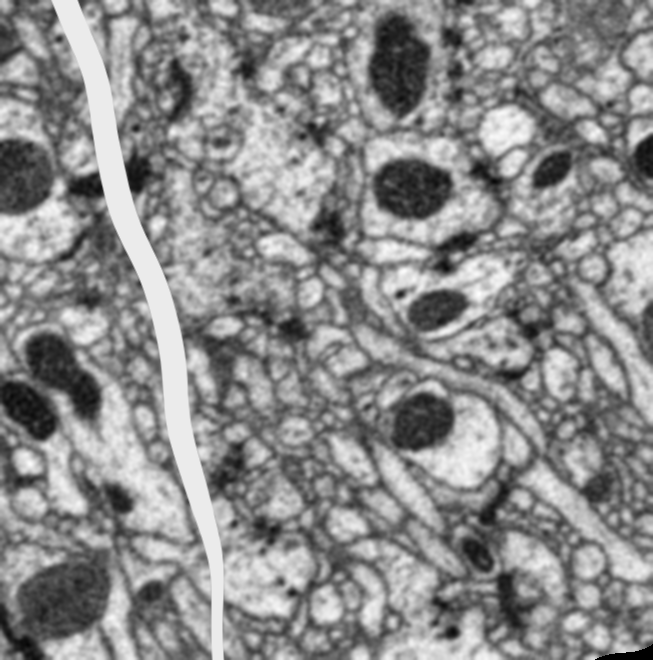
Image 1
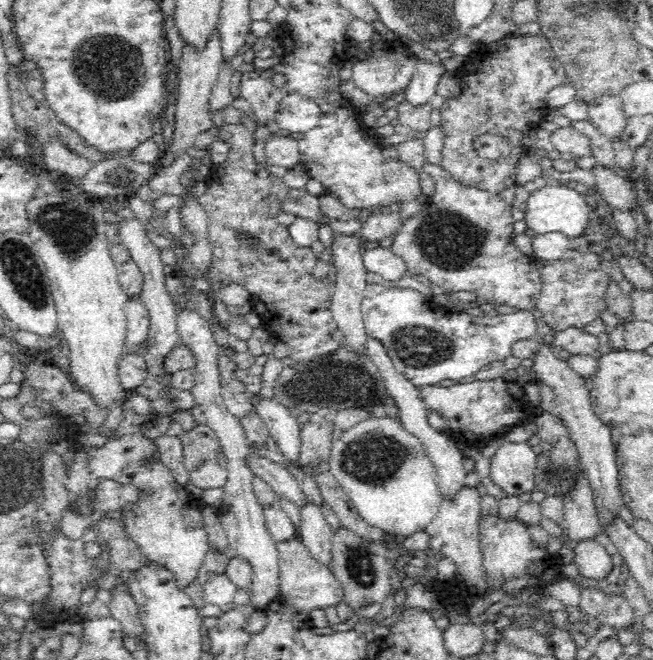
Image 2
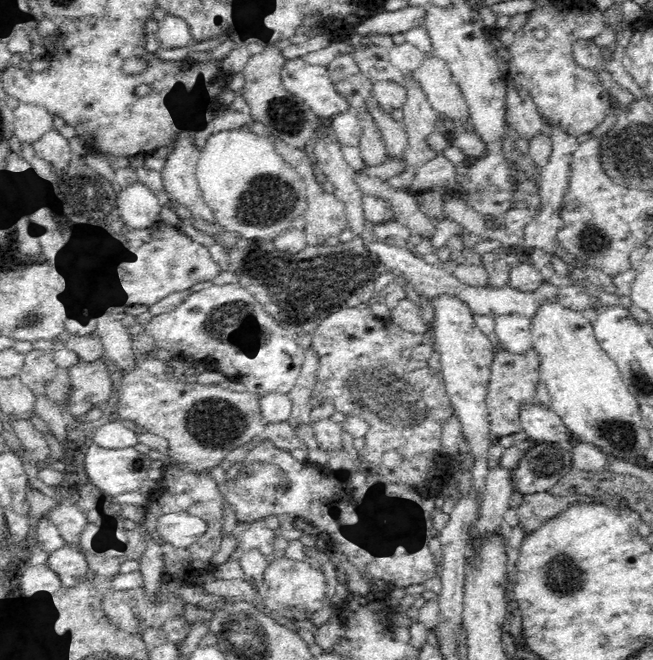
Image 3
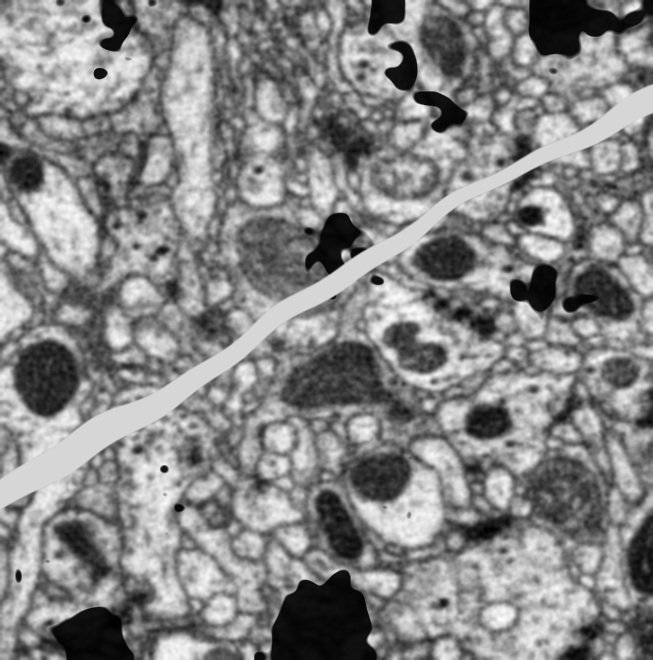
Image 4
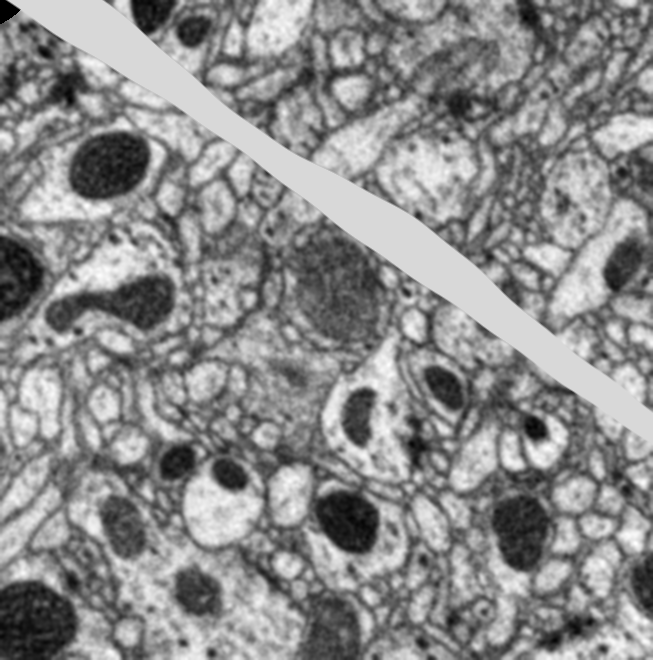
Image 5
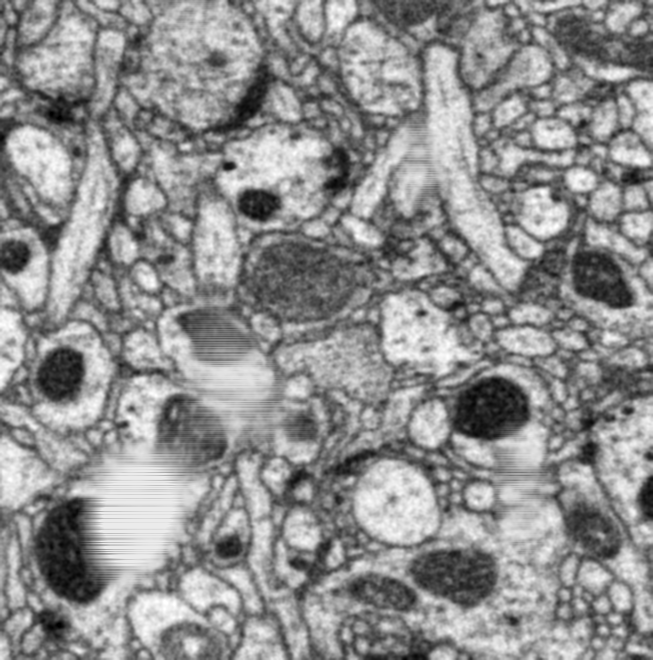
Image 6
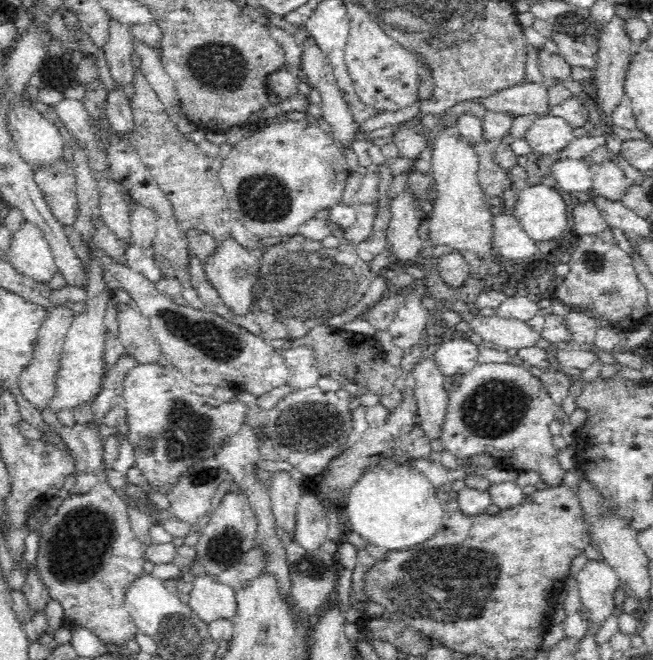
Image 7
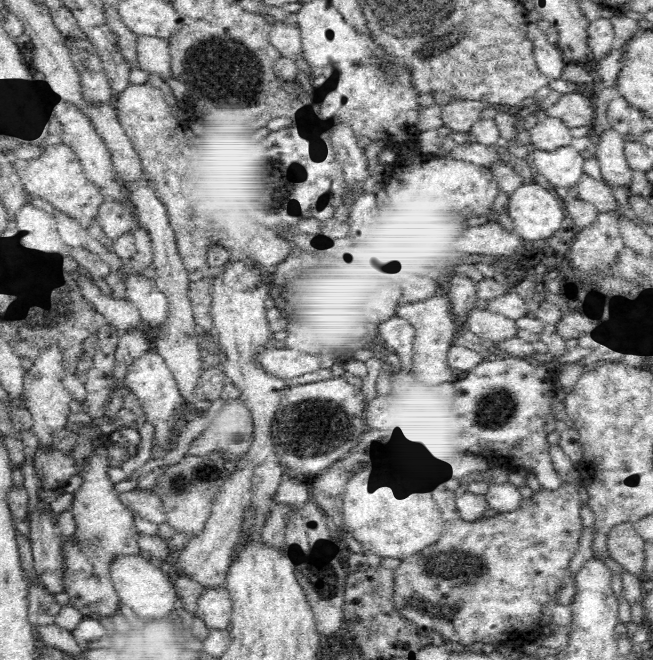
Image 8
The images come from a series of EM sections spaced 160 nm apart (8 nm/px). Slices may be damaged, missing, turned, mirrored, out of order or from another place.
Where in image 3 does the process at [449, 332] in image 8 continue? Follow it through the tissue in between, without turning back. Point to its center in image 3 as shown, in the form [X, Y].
[179, 180]

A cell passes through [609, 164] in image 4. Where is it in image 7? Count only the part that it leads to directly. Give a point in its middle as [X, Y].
[615, 46]

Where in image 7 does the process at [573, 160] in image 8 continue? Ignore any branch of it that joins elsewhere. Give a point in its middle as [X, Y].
[576, 177]

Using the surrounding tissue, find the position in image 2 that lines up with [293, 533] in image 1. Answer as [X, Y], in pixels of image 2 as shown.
[211, 503]

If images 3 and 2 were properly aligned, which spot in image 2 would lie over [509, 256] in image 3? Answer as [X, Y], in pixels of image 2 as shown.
[138, 387]

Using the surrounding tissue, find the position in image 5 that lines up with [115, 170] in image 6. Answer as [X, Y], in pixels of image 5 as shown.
[336, 51]

